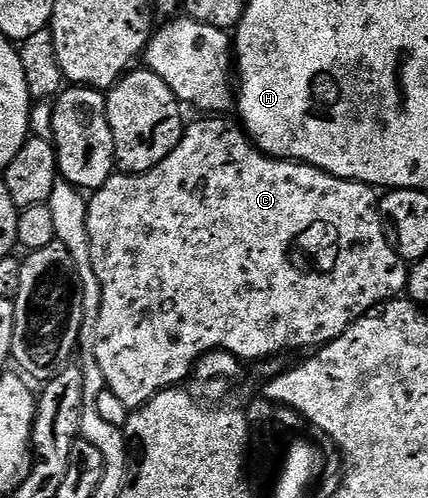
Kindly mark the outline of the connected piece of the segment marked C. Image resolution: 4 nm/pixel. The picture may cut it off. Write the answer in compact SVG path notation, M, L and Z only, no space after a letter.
M227 118L199 119L203 120L196 124L188 123L184 127L176 148L163 161L145 173L112 174L101 187L94 189L87 202L89 254L97 282L101 286L101 310L95 319L93 341L95 361L97 366L101 366L105 388L130 410L147 404L167 388L182 385L183 379L192 375L199 357L206 352L232 352L240 361L247 362L275 358L280 355L278 352L287 352L290 348L314 349L330 344L372 308L396 299L407 287L408 265L387 240L383 220L379 216L377 192L372 185L363 184L360 180L342 180L339 176L330 176L311 164L266 156L252 144L251 137L238 123L230 124L223 120Z

